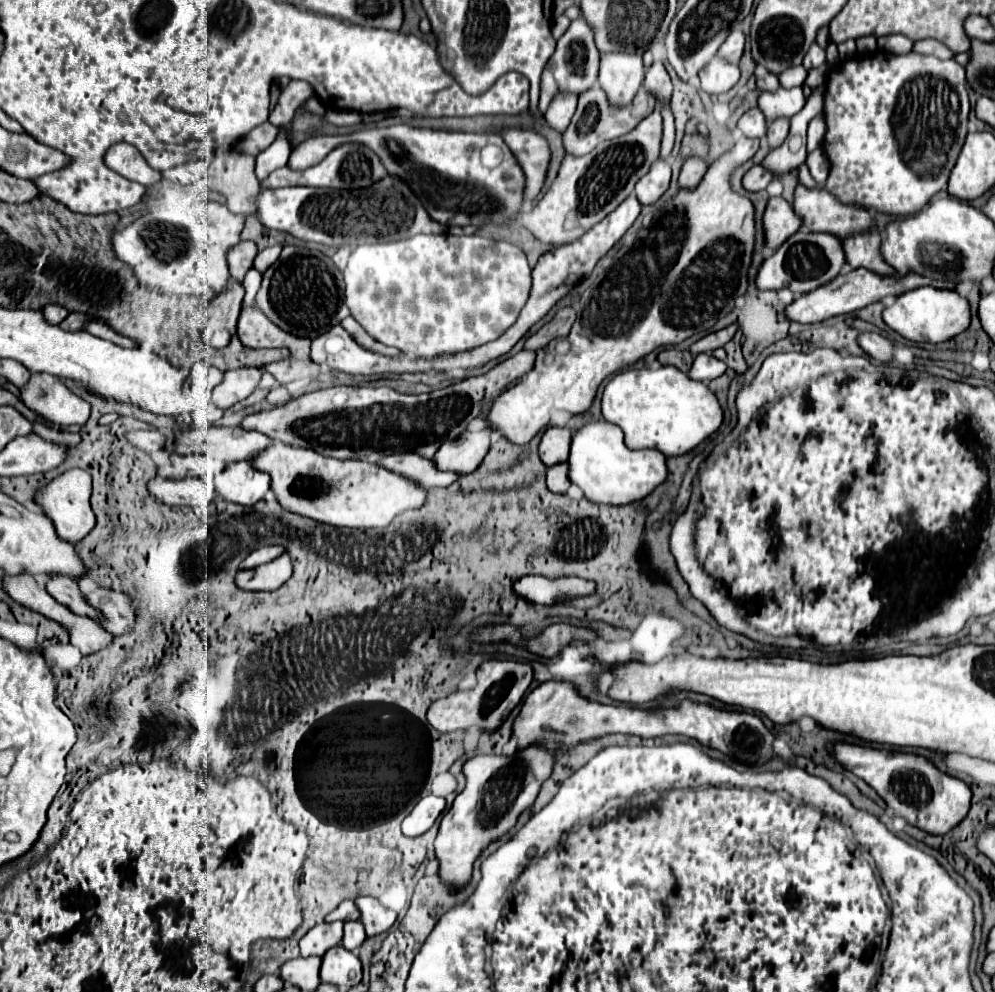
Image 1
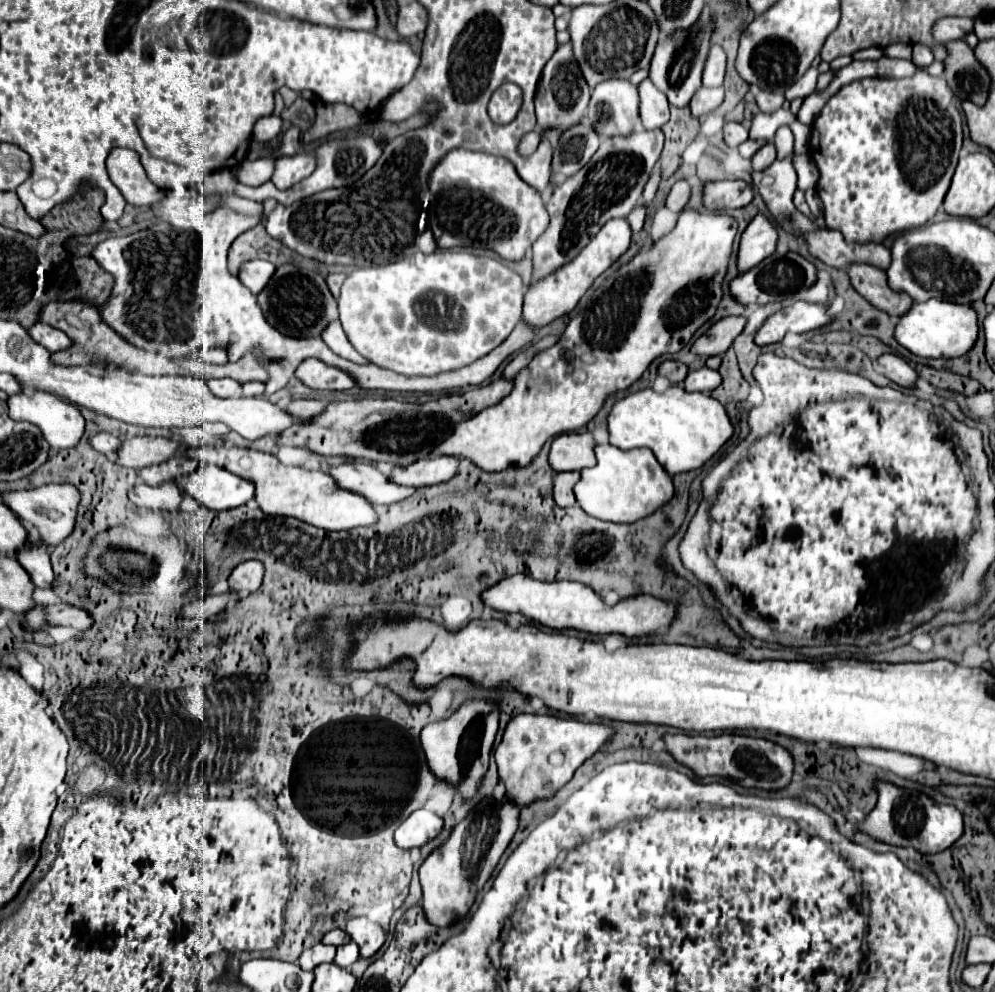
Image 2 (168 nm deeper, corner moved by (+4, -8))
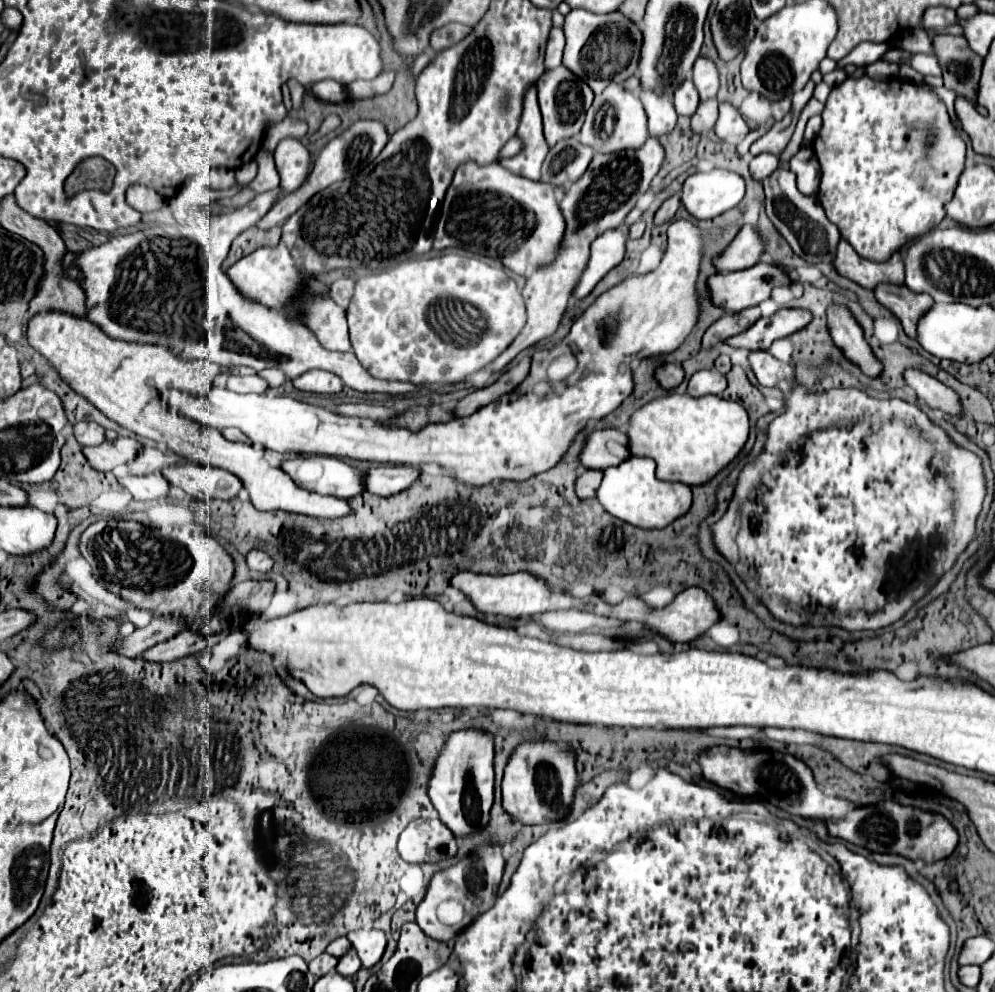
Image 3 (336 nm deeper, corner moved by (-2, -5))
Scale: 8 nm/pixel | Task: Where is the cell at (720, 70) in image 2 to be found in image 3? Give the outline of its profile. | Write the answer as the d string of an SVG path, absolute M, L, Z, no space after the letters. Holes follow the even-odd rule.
M700 56L694 64L692 82L696 84L696 90L698 90L698 96L702 102L714 98L718 92L718 70L716 70L714 62Z

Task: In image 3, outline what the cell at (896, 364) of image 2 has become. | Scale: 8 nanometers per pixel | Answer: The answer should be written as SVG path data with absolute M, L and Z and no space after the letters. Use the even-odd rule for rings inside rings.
M906 370L904 378L906 378L906 384L916 390L918 400L928 404L930 408L938 408L950 416L958 416L962 412L960 396L952 388L938 382L936 378L920 370Z

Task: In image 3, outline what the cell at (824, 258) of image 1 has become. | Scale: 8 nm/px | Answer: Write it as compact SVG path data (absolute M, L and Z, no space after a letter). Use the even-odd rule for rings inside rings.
M756 264L752 268L738 270L738 272L718 272L718 274L712 274L706 280L706 284L708 284L710 300L712 300L714 306L718 306L718 308L722 308L726 312L740 312L740 310L746 310L746 308L756 306L756 304L764 302L766 298L770 298L772 288L788 286L790 278L786 276L786 272L782 272L774 264Z

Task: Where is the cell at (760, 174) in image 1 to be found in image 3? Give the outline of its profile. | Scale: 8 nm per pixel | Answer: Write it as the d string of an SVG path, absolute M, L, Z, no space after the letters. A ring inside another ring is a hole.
M730 170L696 172L684 180L680 202L696 220L710 220L734 208L744 198L742 176Z

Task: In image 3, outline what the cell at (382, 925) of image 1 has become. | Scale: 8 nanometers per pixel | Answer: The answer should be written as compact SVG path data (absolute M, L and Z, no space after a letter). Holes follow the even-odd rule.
M354 930L346 936L352 944L352 948L358 952L362 966L364 968L372 968L380 962L384 948L386 948L386 938L382 930Z

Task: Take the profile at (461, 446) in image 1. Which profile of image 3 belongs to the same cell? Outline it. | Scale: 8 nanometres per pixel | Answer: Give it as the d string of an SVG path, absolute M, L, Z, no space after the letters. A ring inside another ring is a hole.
M376 466L364 470L364 484L368 484L370 494L390 496L408 488L416 476L418 472L408 466Z

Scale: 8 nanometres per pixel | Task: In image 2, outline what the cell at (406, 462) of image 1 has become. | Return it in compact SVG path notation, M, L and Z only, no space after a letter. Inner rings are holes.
M344 463L328 473L340 487L364 495L372 505L392 505L414 495L412 487L390 483L390 475L382 473L374 463Z

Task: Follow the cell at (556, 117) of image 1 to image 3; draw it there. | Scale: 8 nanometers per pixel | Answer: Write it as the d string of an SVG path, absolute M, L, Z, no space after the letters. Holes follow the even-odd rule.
M510 138L510 140L504 144L504 148L500 150L500 154L498 154L498 160L500 160L500 158L514 156L514 154L518 154L520 150L522 150L522 144L520 144L520 140L518 140L518 138Z

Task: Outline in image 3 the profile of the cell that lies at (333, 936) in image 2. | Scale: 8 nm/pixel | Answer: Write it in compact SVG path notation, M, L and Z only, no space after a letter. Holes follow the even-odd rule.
M336 938L334 942L330 942L328 944L328 948L326 948L326 952L328 954L332 954L332 956L336 956L336 958L342 958L346 952L350 952L352 950L352 946L348 944L348 938Z

